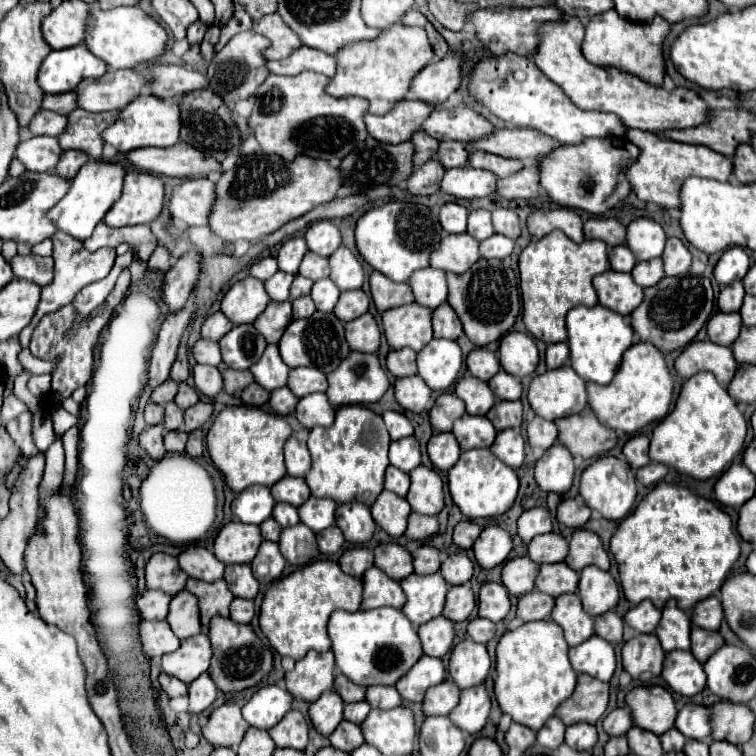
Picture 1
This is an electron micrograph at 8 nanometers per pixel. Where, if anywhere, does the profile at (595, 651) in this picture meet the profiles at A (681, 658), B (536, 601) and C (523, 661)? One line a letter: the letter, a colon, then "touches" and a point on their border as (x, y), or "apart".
A: apart
B: apart
C: touches (570, 663)

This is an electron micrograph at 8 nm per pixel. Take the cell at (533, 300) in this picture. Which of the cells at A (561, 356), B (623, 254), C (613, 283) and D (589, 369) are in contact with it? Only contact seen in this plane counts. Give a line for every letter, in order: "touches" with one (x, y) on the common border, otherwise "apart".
A: touches (556, 342)
B: touches (607, 257)
C: touches (593, 284)
D: touches (569, 310)

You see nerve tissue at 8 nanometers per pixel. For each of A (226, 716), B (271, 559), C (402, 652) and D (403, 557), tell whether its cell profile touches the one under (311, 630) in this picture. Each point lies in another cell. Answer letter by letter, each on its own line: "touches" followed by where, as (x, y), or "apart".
A: apart
B: touches (275, 580)
C: touches (329, 618)
D: apart

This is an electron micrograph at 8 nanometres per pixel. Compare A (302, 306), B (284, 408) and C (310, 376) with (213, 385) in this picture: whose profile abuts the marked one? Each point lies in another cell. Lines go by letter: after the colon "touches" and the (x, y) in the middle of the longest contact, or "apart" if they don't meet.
A: apart
B: apart
C: apart

